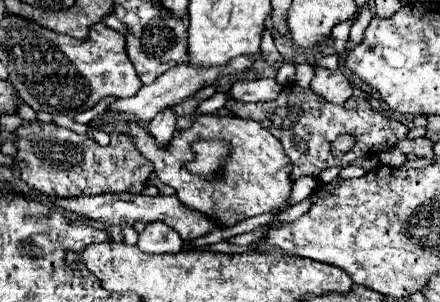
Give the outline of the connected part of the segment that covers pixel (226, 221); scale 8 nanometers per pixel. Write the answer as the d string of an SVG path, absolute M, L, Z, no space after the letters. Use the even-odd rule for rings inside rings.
M204 113L196 117L192 127L174 131L174 137L168 145L158 145L152 133L148 131L148 125L144 123L126 121L124 125L132 135L132 143L136 145L136 149L154 163L158 179L174 187L176 197L184 205L216 219L220 225L228 227L242 219L262 215L266 211L276 211L280 205L284 205L284 201L290 195L292 165L288 163L288 157L284 155L280 141L252 119L242 119L236 115L222 117L218 113ZM202 139L218 139L230 143L226 165L222 171L214 173L214 179L206 179L206 177L200 179L200 175L194 175L186 167L190 161L194 161L192 143Z

